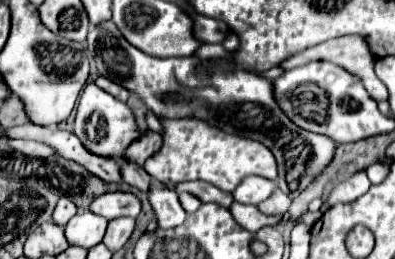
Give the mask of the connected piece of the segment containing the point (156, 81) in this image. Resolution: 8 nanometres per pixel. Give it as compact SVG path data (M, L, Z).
M105 20L105 24L95 24L89 28L87 50L95 58L101 76L125 86L129 92L135 92L155 112L155 116L197 116L201 120L209 120L209 124L225 130L227 134L259 140L265 144L277 160L277 184L287 196L297 198L297 188L301 188L305 172L311 172L313 180L319 176L319 168L307 170L309 132L297 128L285 116L285 112L281 112L273 96L273 82L269 78L249 72L215 72L213 76L197 76L197 66L201 60L195 56L153 58L131 46L121 36L113 20Z

